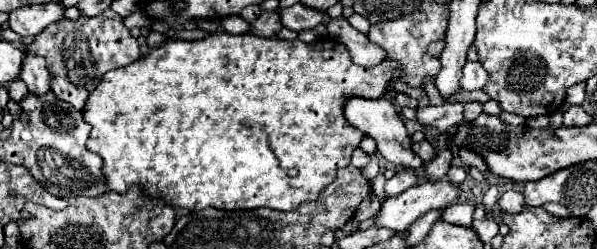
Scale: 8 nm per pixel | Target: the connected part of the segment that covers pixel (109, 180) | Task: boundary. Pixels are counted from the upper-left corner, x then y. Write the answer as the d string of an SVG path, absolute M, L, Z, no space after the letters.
M215 32L201 40L167 40L163 46L153 48L147 56L139 58L137 62L111 70L103 76L99 86L89 94L83 112L83 120L91 124L91 136L87 140L87 150L93 150L103 158L103 176L107 190L125 192L129 184L139 184L143 194L149 198L161 198L167 206L185 208L185 210L203 210L207 206L219 210L251 210L251 208L273 208L273 210L295 210L303 202L317 200L319 192L335 180L339 168L345 168L351 162L353 150L359 146L363 134L347 124L343 118L343 106L349 96L361 98L381 98L385 88L397 80L401 74L397 70L397 62L385 60L379 66L363 68L357 66L347 48L333 38L319 38L313 44L297 40L279 40L279 38L255 38L251 34L231 36L227 32Z

